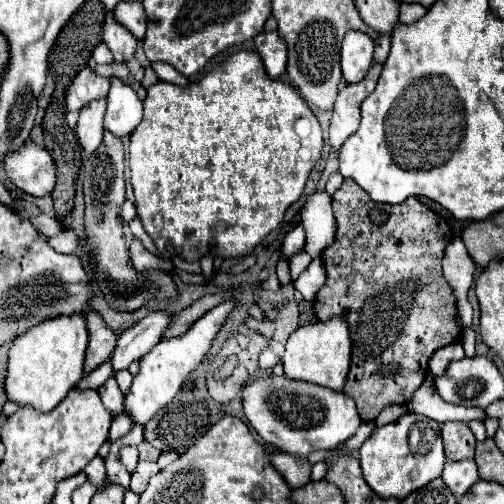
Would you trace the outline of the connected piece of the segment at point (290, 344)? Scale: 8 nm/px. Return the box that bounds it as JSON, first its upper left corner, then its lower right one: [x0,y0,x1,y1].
[281,320,351,392]

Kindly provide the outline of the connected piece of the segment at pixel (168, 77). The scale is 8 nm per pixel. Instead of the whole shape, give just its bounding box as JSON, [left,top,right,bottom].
[153,64,189,86]

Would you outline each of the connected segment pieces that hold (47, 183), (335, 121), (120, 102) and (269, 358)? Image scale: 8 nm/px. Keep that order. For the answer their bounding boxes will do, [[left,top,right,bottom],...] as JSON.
[[5,142,55,196],[329,64,381,150],[105,76,143,138],[259,348,279,372]]

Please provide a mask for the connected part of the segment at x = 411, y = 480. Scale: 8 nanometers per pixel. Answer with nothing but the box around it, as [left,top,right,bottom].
[359,412,445,500]

